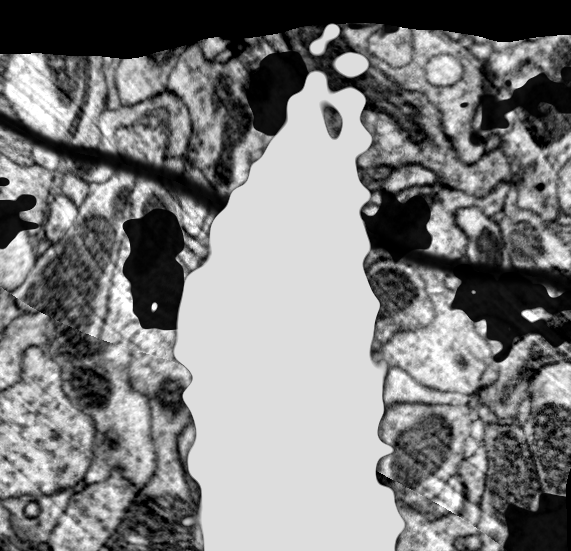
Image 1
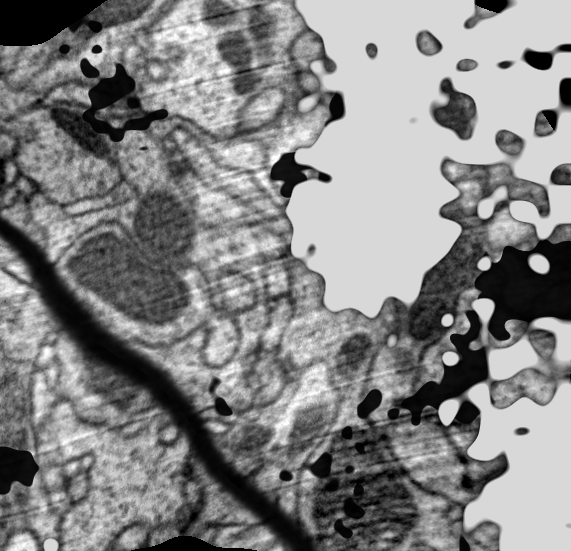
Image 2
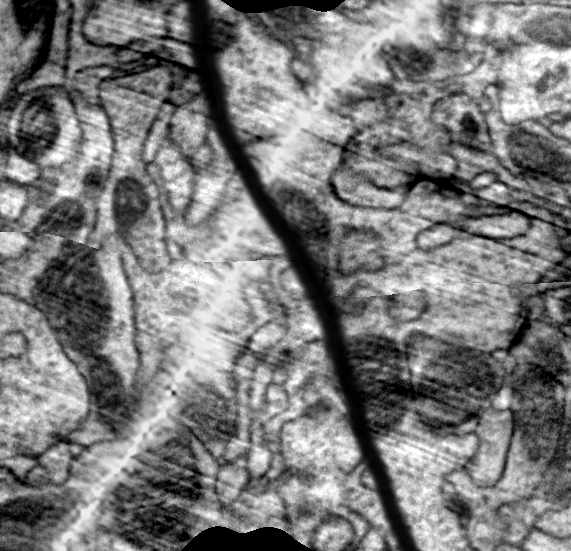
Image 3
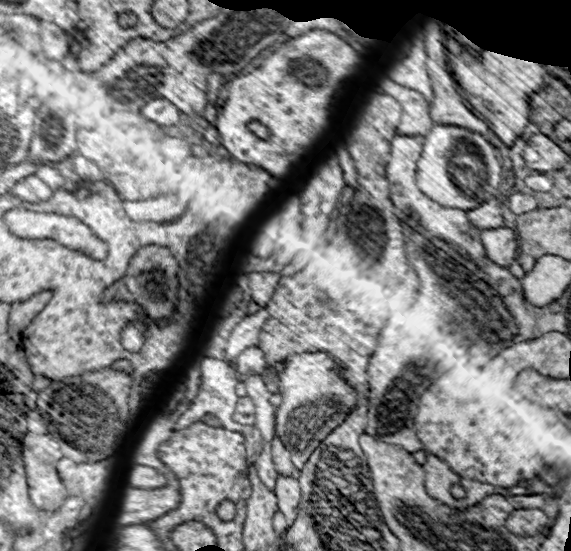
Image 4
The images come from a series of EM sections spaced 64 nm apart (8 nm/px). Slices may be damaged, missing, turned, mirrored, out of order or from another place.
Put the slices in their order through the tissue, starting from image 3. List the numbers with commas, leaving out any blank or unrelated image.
3, 4, 1, 2

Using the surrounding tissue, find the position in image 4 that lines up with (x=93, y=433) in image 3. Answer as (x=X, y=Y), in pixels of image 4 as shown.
(x=406, y=439)

